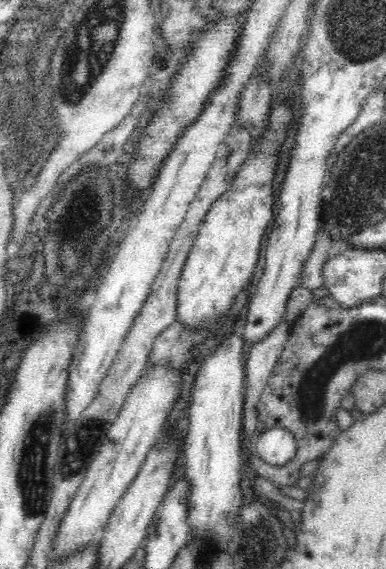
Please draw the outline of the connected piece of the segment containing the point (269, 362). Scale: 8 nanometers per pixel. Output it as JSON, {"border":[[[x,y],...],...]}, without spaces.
{"border":[[[282,320],[264,339],[252,345],[246,358],[243,430],[240,439],[252,435],[258,423],[257,403],[270,374],[286,345],[291,324]]]}

